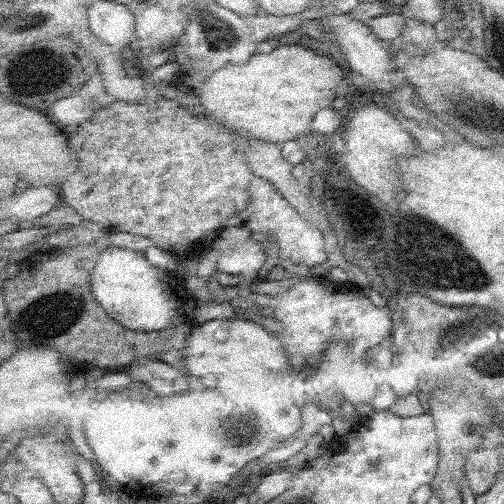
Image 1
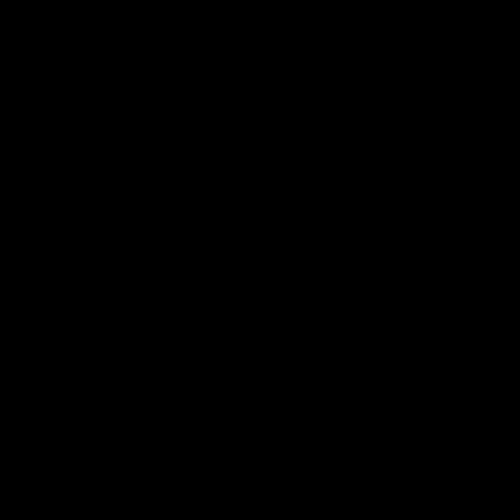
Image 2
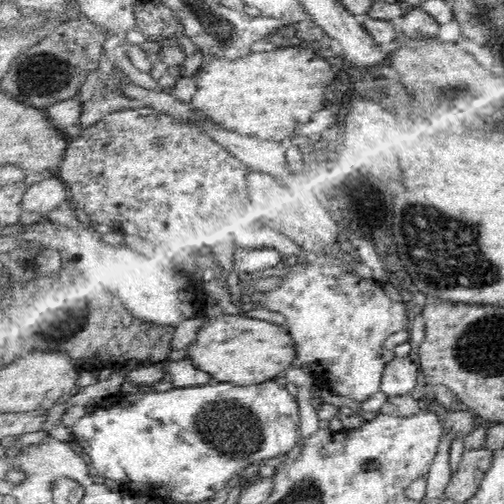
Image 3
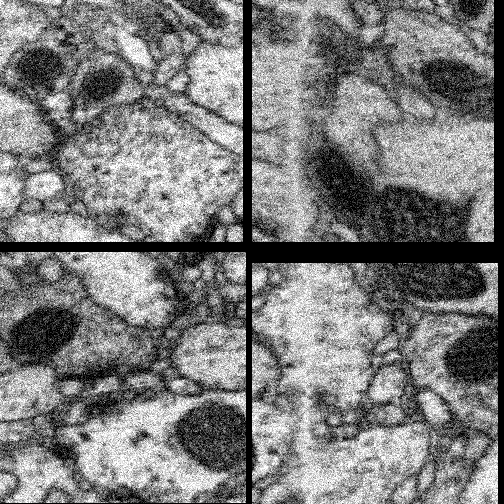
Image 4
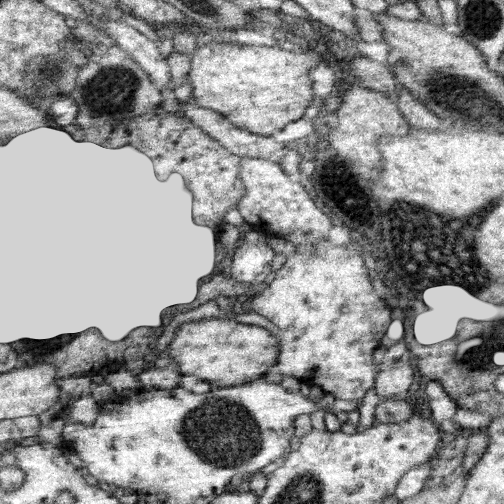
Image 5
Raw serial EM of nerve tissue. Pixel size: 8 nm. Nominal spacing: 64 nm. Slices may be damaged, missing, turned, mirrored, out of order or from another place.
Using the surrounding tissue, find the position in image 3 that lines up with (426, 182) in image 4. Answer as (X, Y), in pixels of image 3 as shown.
(441, 195)

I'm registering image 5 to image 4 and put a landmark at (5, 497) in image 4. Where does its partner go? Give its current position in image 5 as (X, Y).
(11, 493)

